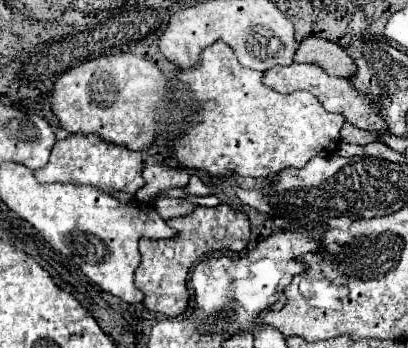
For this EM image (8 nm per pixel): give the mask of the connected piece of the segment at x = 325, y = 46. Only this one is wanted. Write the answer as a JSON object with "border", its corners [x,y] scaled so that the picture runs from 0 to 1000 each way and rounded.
{"border":[[[770,103],[735,121],[735,138],[721,155],[721,178],[765,178],[794,195],[804,213],[833,224],[863,224],[873,213],[873,184],[838,132]]]}

